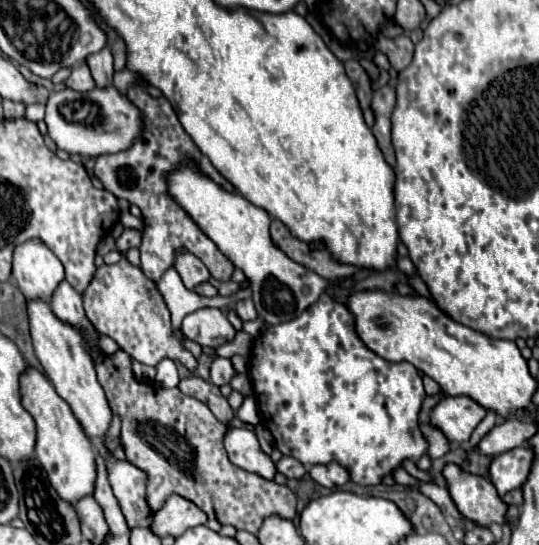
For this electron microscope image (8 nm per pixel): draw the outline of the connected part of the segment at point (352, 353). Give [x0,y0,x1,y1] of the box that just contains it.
[250,293,428,485]

